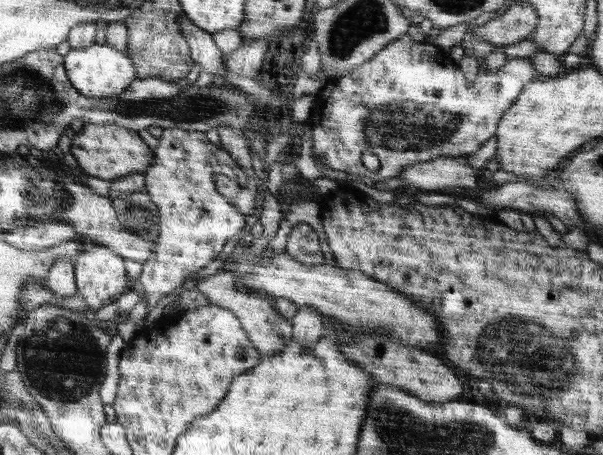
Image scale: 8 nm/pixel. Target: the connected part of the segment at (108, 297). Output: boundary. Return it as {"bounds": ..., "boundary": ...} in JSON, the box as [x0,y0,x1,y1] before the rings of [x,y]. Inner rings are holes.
{"bounds":[77,243,133,312],"boundary":[[[87,243],[77,258],[77,286],[86,297],[88,306],[96,312],[114,304],[122,294],[131,290],[133,280],[129,276],[126,258],[100,243]]]}

